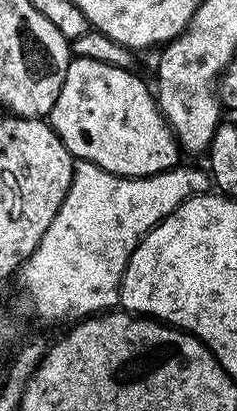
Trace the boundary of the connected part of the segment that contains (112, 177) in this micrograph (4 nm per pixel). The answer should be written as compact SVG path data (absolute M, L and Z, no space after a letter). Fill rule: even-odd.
M75 160L72 187L56 211L56 219L48 223L48 231L40 239L36 251L22 264L22 289L42 321L70 321L101 315L113 310L122 296L122 276L132 251L142 242L146 232L166 218L180 203L200 193L211 192L210 174L205 168L175 167L151 177L121 177L96 167L91 161Z

